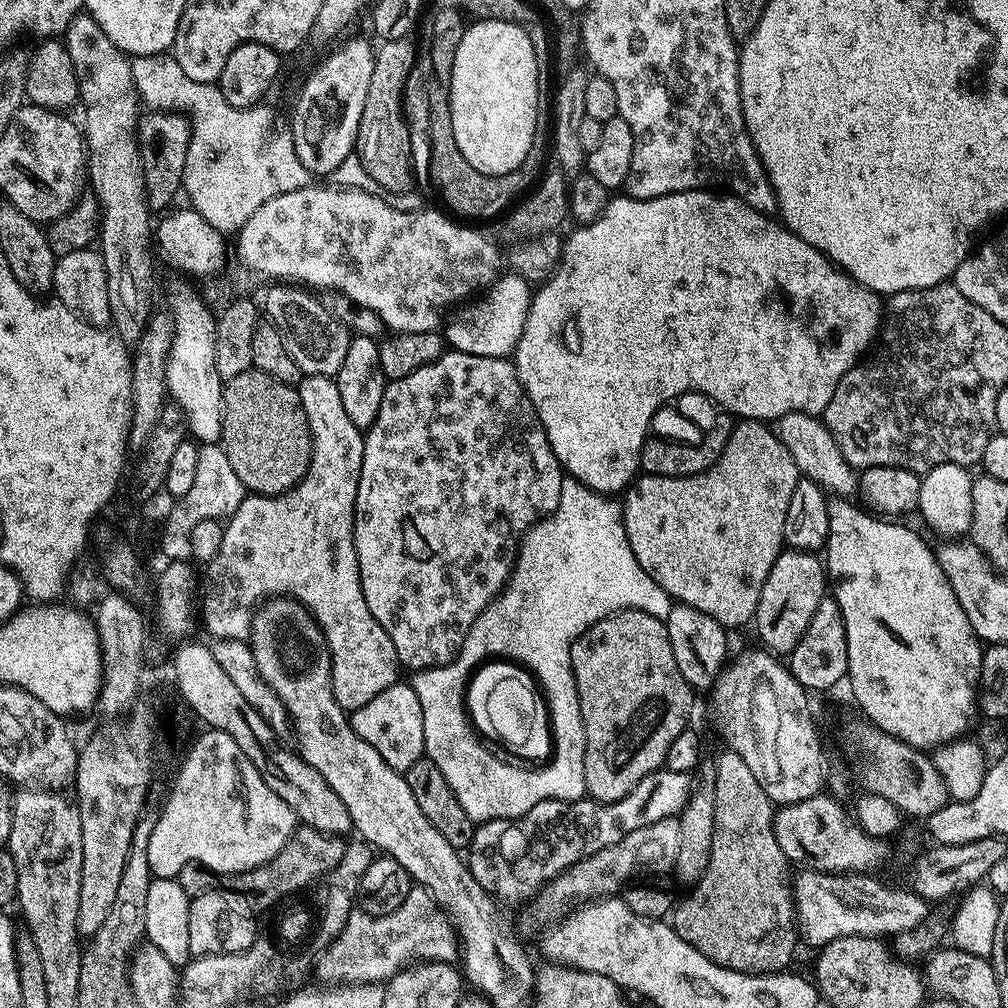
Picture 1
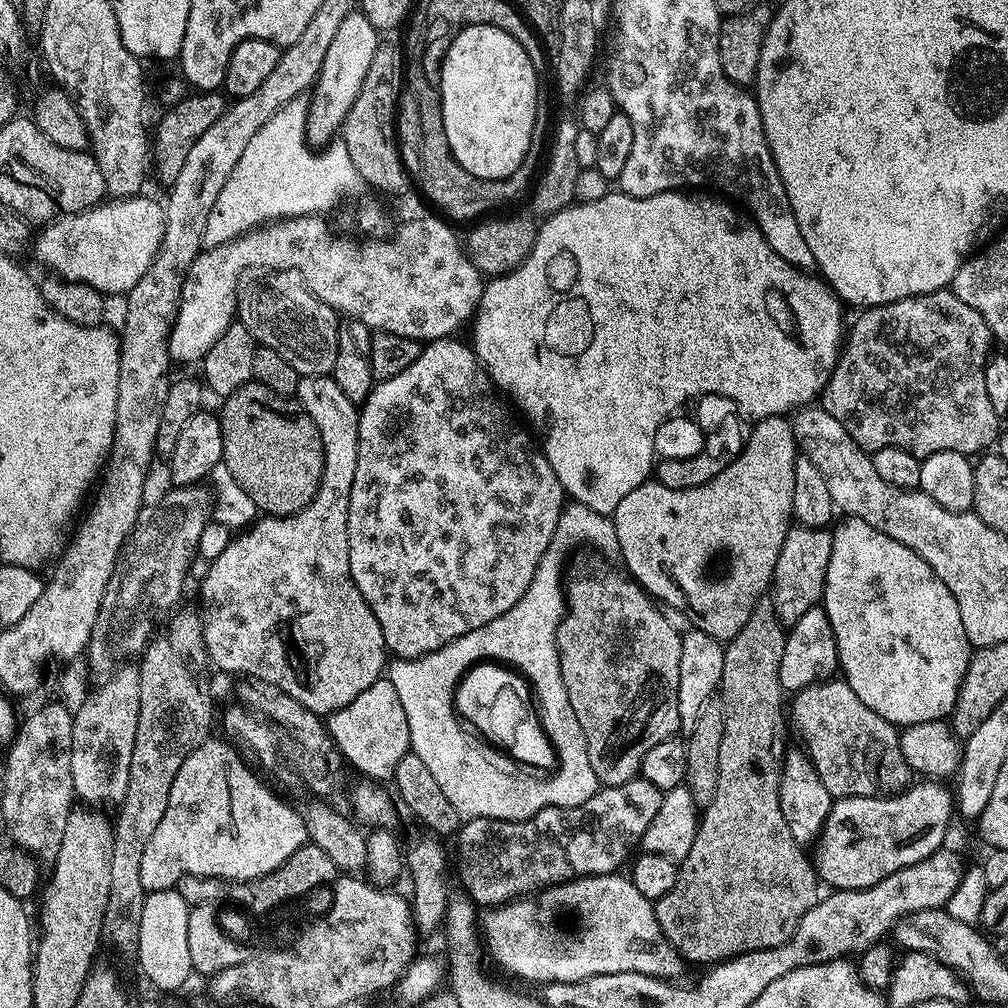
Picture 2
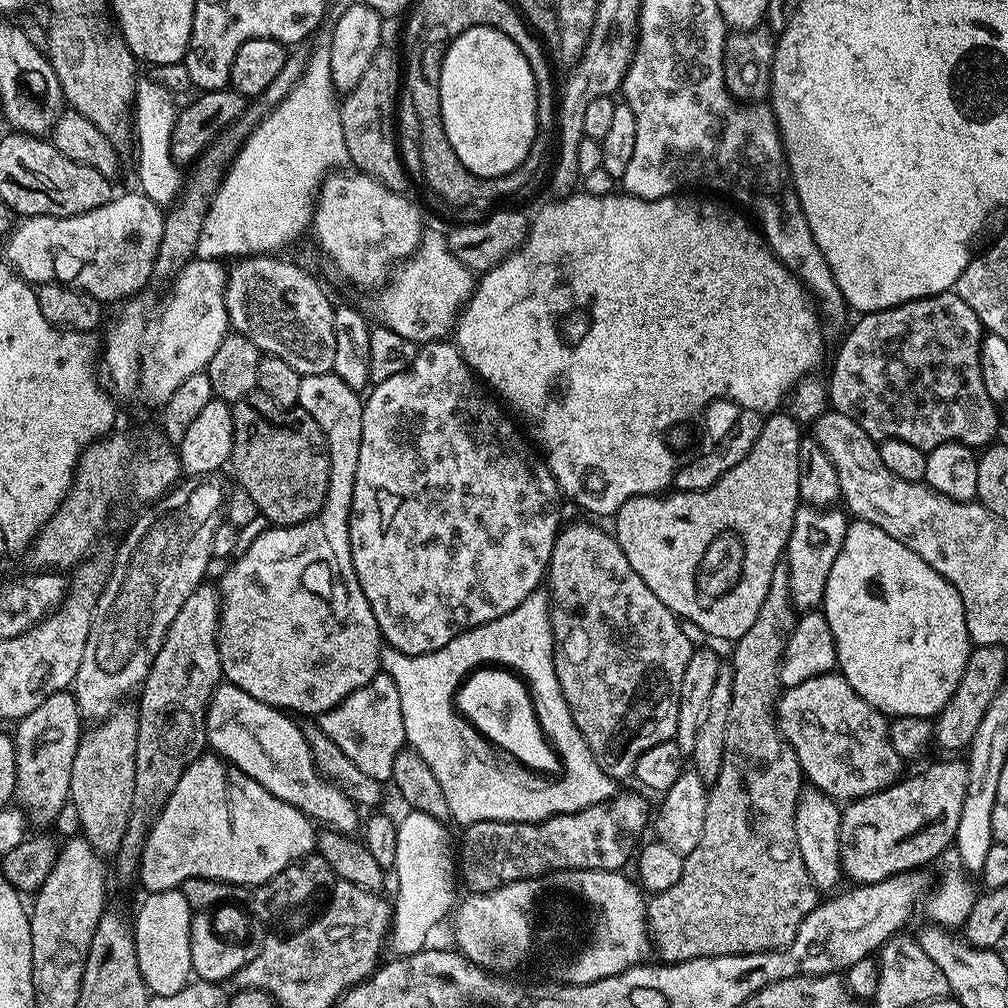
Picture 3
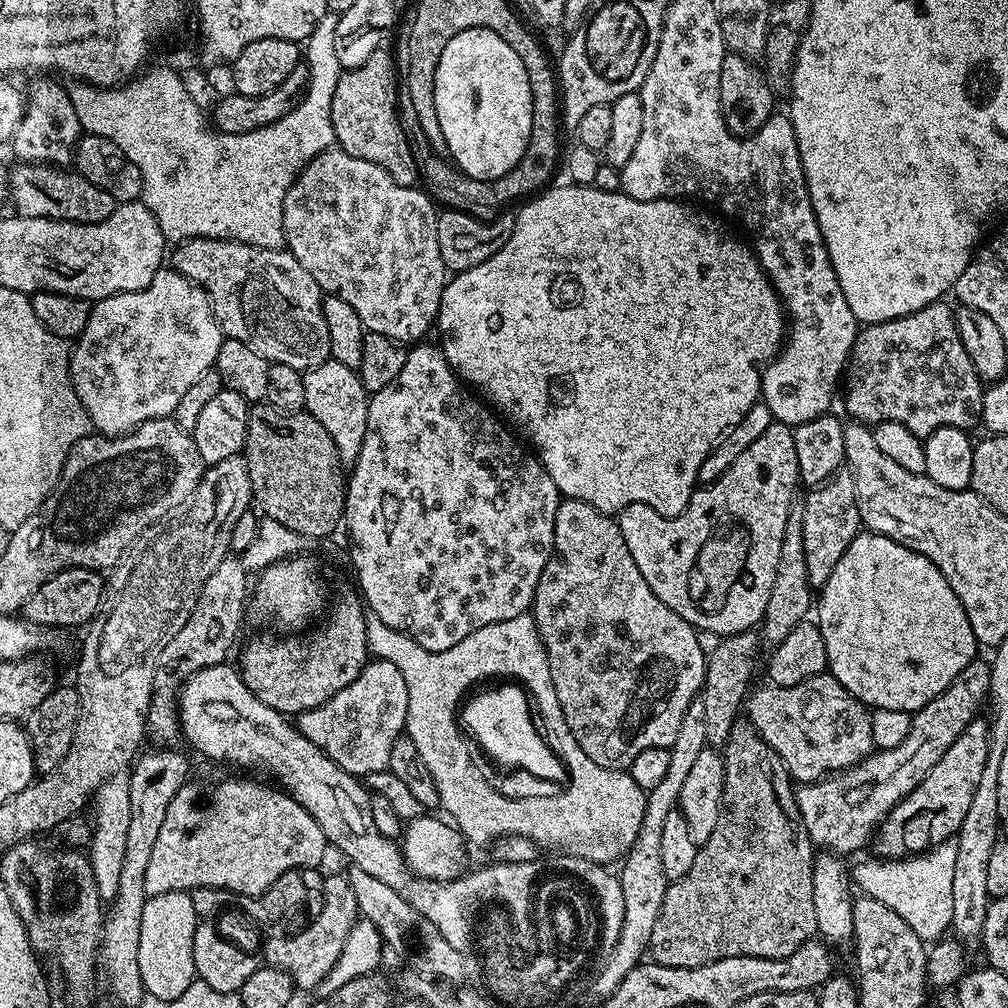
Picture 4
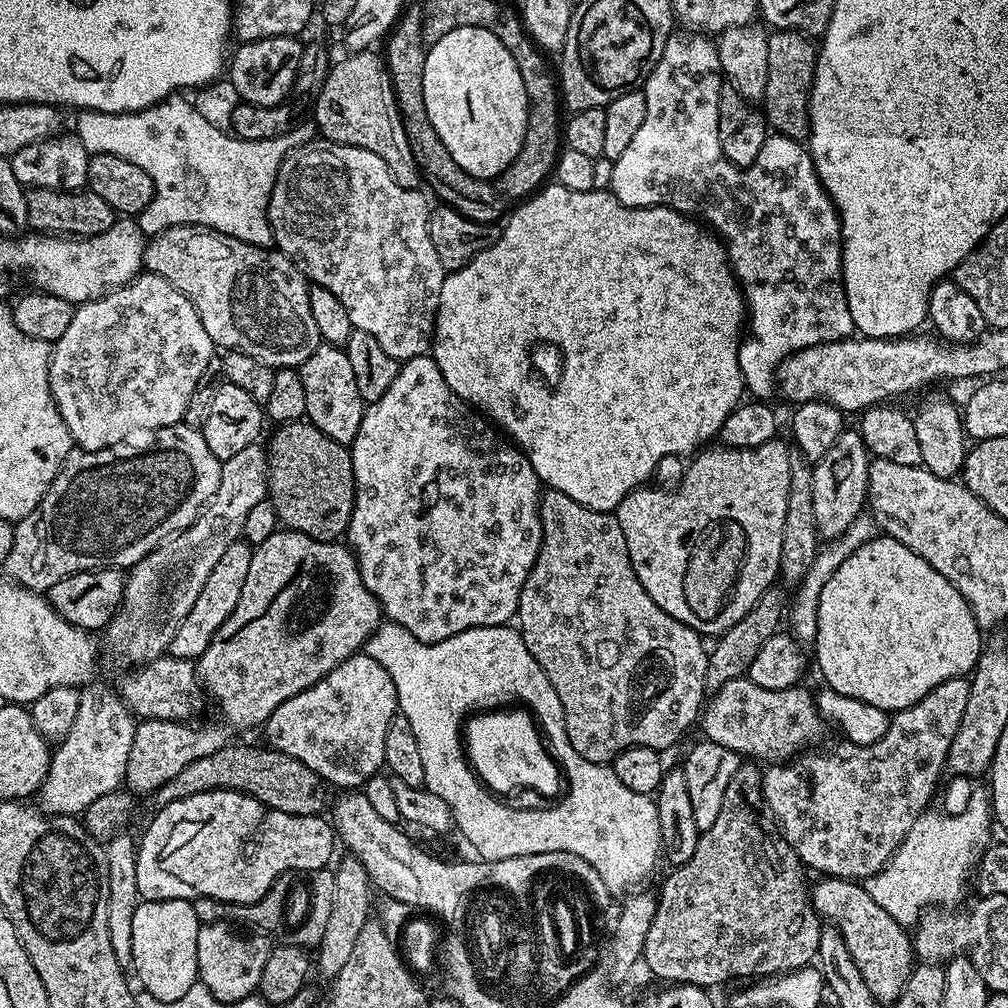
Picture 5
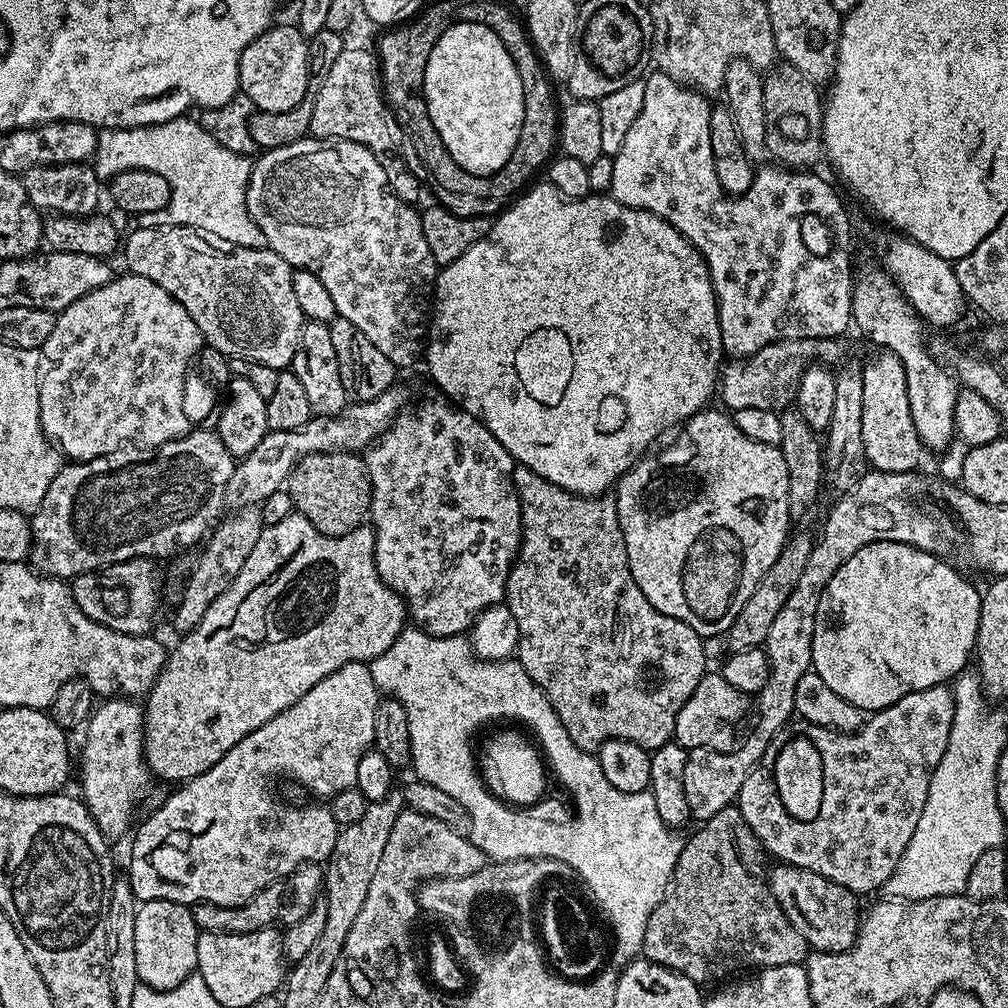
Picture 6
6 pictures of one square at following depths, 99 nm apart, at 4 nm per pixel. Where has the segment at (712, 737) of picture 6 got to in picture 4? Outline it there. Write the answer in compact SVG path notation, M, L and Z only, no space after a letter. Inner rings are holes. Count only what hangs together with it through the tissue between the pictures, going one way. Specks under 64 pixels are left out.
M823 672L807 679L798 686L778 687L766 684L766 687L753 689L744 704L747 721L759 735L778 753L788 768L789 777L797 783L815 783L833 772L845 771L872 754L872 720L867 707L849 694L829 672Z

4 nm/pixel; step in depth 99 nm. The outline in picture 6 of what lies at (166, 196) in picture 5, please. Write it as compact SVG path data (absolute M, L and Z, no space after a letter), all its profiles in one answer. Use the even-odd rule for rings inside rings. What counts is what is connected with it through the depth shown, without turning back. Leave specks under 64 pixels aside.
M182 115L170 122L150 126L105 128L97 135L94 157L97 176L111 178L118 172L141 168L154 170L154 174L162 174L162 178L170 182L172 197L167 206L142 218L149 228L166 228L170 224L193 228L196 224L204 224L201 233L208 229L208 156L232 156L234 151L216 142L202 128L199 119L188 119L187 115Z

